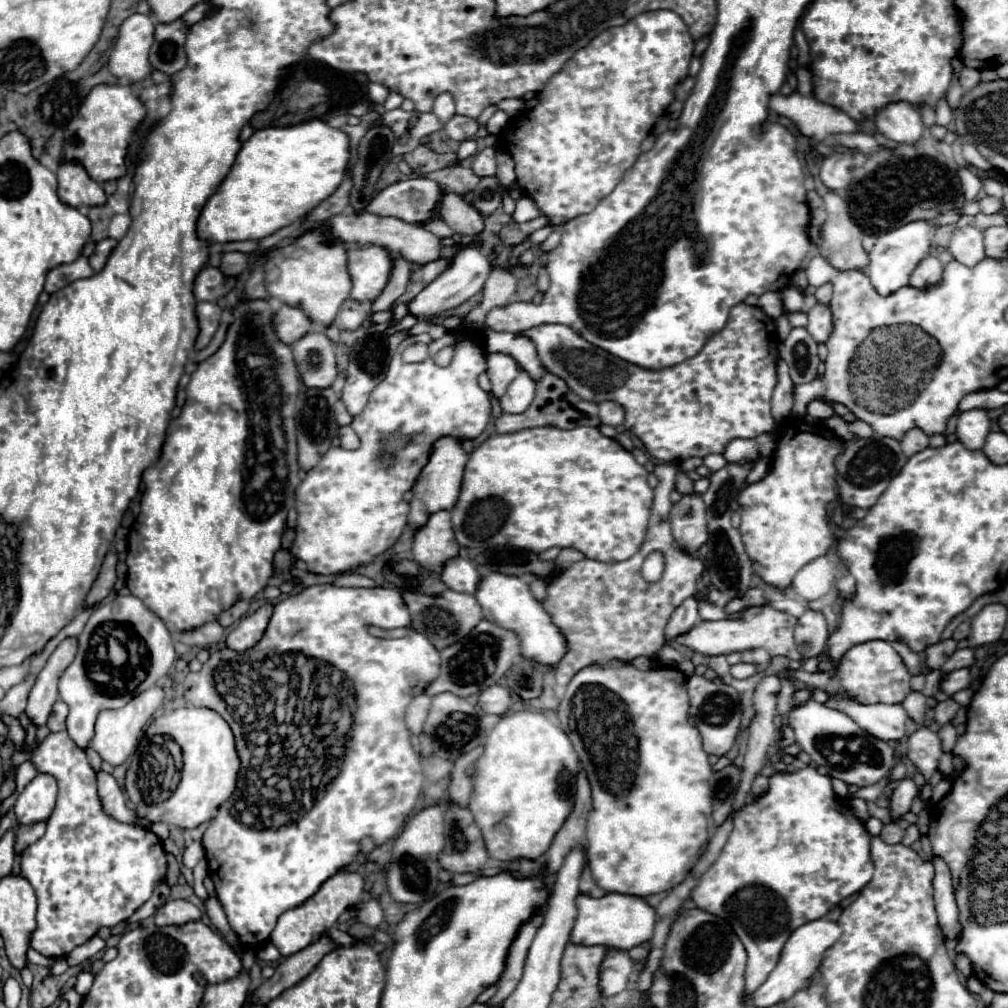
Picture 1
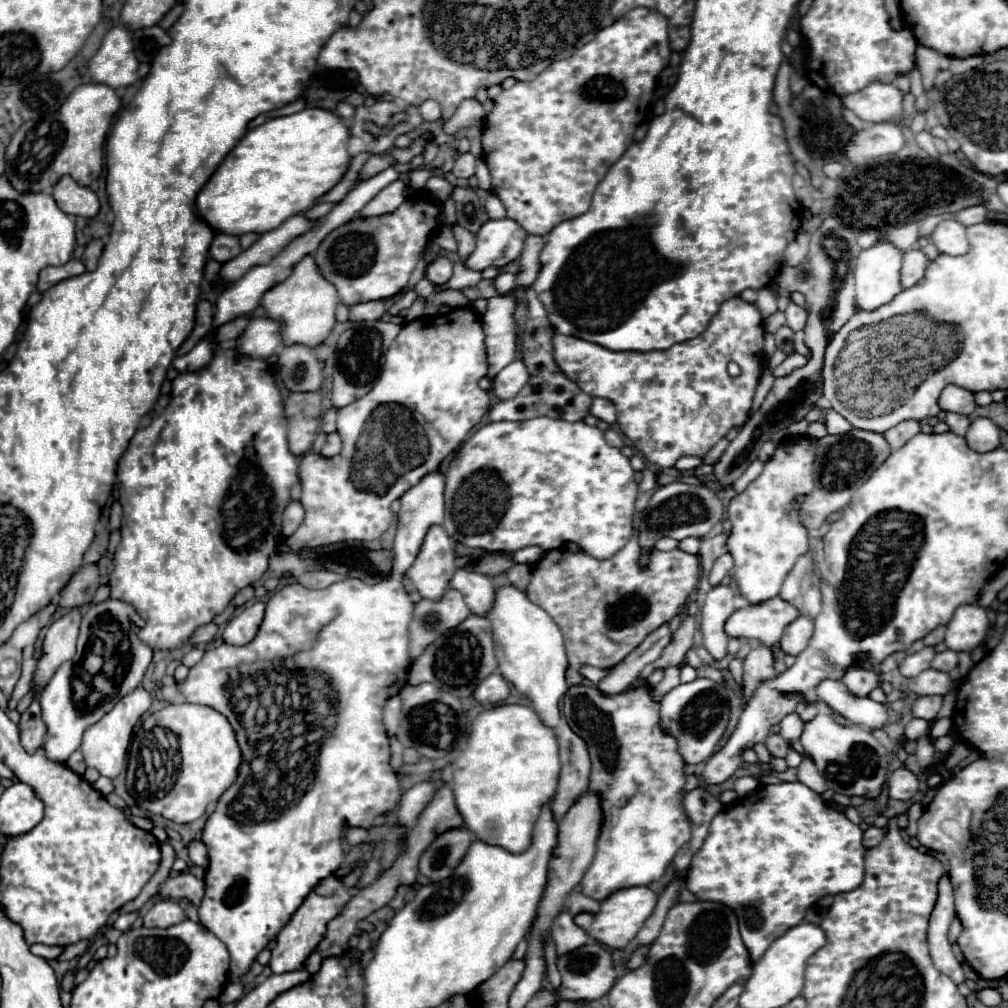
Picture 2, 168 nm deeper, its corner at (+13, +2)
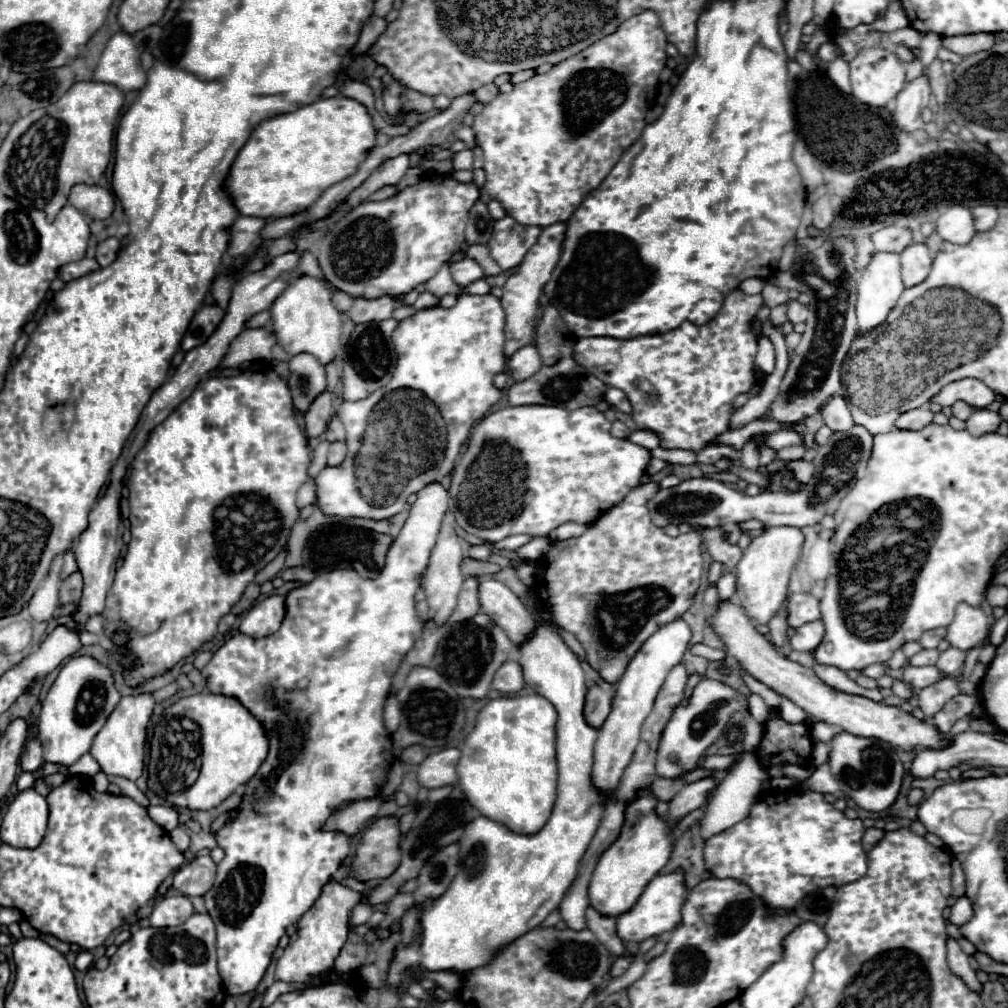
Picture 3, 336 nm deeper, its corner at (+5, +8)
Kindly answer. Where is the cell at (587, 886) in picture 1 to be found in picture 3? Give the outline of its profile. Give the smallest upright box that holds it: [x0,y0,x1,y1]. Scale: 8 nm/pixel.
[587,906,635,958]

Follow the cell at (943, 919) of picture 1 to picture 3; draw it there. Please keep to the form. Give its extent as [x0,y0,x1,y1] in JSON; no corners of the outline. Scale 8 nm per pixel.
[947,938,983,994]

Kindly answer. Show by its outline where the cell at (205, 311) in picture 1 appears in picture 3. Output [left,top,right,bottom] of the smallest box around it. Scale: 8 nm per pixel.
[181,304,225,352]

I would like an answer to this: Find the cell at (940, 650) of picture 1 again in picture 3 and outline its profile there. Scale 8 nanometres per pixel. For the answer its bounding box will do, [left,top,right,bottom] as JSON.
[909,650,939,666]

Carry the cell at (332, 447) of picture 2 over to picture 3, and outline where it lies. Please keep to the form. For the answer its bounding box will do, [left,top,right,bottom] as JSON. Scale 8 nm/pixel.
[327,442,347,466]

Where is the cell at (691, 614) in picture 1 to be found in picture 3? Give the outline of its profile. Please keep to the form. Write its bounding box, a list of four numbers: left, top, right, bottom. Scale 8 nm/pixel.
[585,682,615,728]

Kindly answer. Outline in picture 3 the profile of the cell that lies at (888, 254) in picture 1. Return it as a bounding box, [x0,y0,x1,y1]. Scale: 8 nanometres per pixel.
[855,252,905,334]

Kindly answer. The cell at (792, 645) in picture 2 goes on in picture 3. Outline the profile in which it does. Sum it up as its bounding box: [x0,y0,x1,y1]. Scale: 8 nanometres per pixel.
[791,620,825,652]

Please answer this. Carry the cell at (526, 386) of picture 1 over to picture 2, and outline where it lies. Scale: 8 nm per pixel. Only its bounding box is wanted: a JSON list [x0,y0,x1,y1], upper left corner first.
[493,360,529,400]

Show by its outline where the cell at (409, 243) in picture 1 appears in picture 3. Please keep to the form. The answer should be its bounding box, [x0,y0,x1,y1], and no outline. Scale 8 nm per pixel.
[449,258,485,286]

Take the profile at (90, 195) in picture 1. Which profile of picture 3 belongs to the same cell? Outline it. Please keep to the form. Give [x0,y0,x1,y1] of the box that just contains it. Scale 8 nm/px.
[69,184,115,220]

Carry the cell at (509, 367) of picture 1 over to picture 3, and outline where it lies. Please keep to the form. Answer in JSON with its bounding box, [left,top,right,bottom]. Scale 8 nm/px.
[501,222,567,358]

